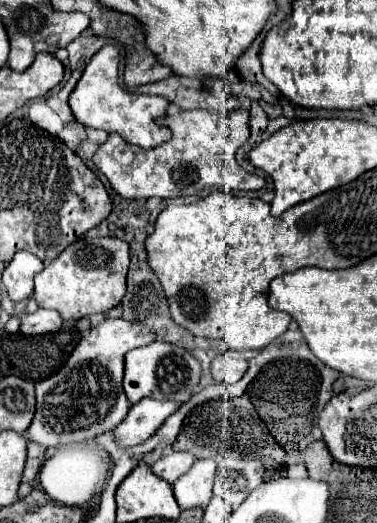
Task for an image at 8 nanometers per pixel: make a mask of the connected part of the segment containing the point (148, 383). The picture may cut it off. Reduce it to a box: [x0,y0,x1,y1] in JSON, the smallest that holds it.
[124,341,200,403]

